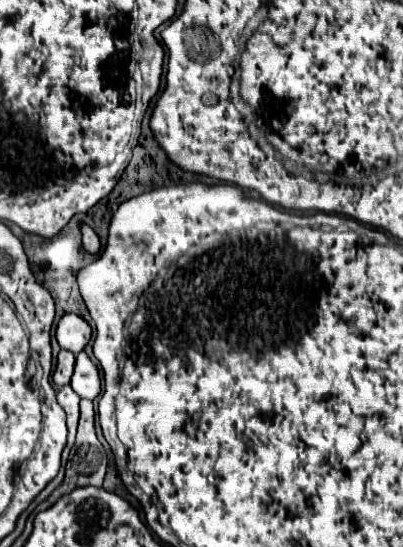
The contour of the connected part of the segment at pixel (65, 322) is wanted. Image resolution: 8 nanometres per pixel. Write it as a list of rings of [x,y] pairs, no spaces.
[[[69,313],[69,315],[63,315],[61,321],[57,323],[57,333],[55,335],[57,335],[57,341],[59,341],[61,349],[73,351],[77,355],[89,343],[91,327],[83,317]]]

